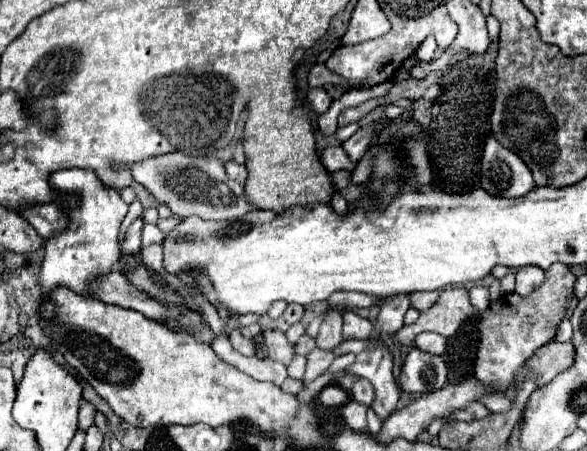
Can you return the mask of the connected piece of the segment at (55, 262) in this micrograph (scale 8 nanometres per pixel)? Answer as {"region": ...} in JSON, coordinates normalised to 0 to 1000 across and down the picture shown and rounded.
{"region":[[[97,377],[83,386],[87,417],[97,421],[104,435],[128,435],[135,443],[131,457],[114,461],[101,457],[118,479],[118,506],[111,514],[97,514],[77,537],[77,576],[70,585],[70,634],[77,647],[90,643],[94,634],[114,634],[124,647],[141,656],[155,656],[155,630],[189,603],[189,594],[203,581],[203,506],[216,475],[216,452],[206,439],[203,421],[193,421],[162,390],[158,377]]]}

